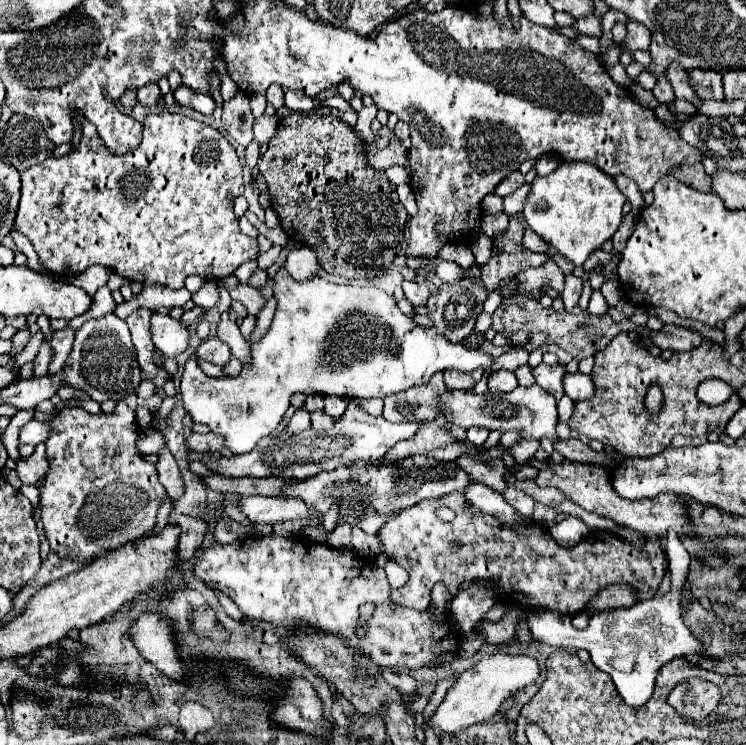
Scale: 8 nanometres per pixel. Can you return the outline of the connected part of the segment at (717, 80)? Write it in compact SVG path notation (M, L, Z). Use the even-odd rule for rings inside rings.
M693 68L693 70L687 70L687 74L689 74L689 82L691 82L695 94L701 100L721 102L725 98L723 96L723 82L721 82L721 74L719 72Z

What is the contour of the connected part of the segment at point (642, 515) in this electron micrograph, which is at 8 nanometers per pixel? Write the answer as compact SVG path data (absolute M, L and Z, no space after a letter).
M569 460L561 462L561 464L549 462L547 468L539 470L535 482L541 488L553 486L553 488L561 490L571 502L585 508L587 512L595 512L599 516L611 518L619 526L627 526L639 534L665 536L667 530L675 530L677 534L681 534L683 526L689 522L687 502L679 496L663 494L663 496L655 496L651 500L627 500L627 498L617 496L617 492L611 486L611 472L599 464L581 464L581 462L569 462Z

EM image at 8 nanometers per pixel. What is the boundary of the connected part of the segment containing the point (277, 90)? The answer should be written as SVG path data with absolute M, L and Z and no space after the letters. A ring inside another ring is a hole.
M271 84L271 86L267 88L267 102L273 104L275 110L277 110L277 108L283 108L283 106L285 106L285 104L283 104L283 94L285 94L283 86L279 86L279 84Z

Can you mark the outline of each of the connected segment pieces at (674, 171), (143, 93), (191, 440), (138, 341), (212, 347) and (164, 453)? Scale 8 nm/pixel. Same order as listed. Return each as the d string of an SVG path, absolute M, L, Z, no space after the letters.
M701 162L693 164L693 166L687 166L687 164L675 166L675 168L671 168L669 174L673 178L677 178L679 182L683 182L683 184L699 190L699 192L711 192L711 176L705 174Z
M145 84L143 88L139 88L139 102L143 106L153 106L161 100L161 90L157 84Z
M191 434L185 438L185 446L193 452L215 452L217 448L223 446L221 436L209 434Z
M139 308L125 320L129 324L129 330L133 336L139 366L149 376L153 376L153 342L151 330L149 330L151 328L151 322L149 322L151 315L152 311L149 308Z
M207 338L199 348L197 348L197 358L201 360L209 360L217 366L225 366L231 358L231 350L229 346L219 340L219 338Z
M163 444L157 452L157 474L159 474L159 480L161 484L165 486L167 494L171 498L177 498L183 494L183 480L181 480L181 474L179 474L179 466L173 458L173 454L169 452L169 448Z

